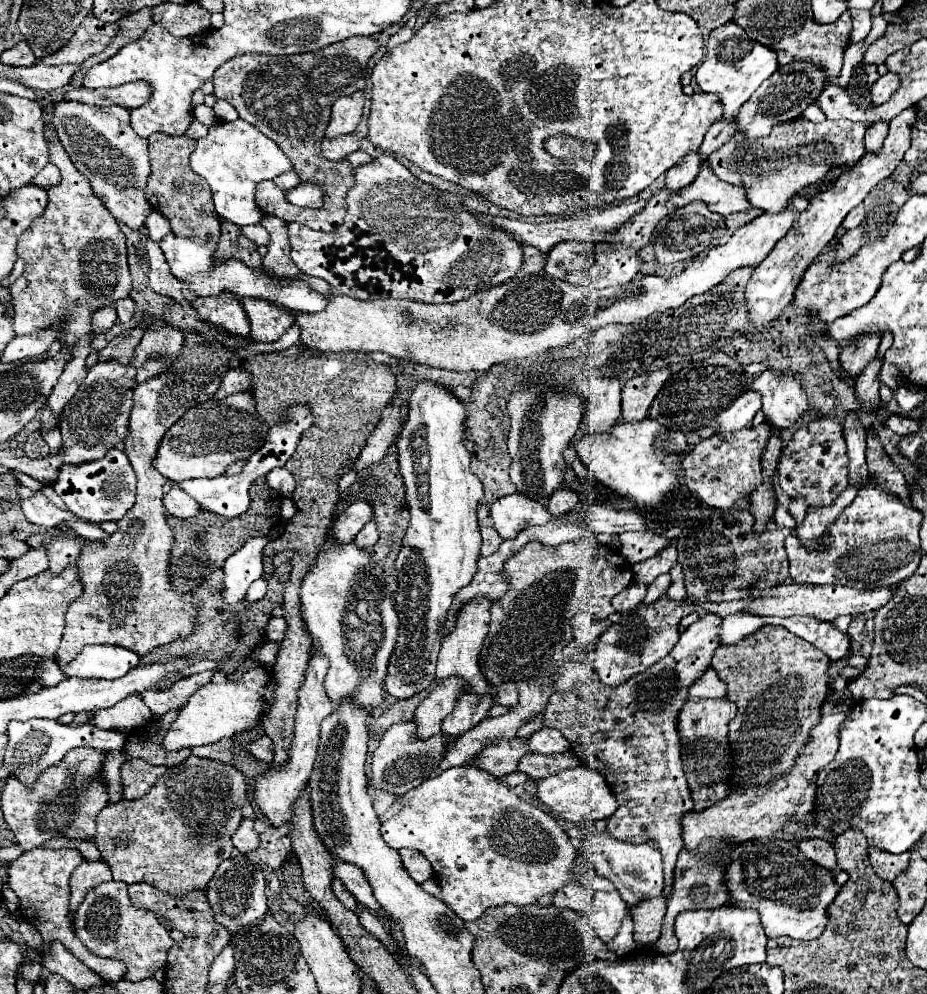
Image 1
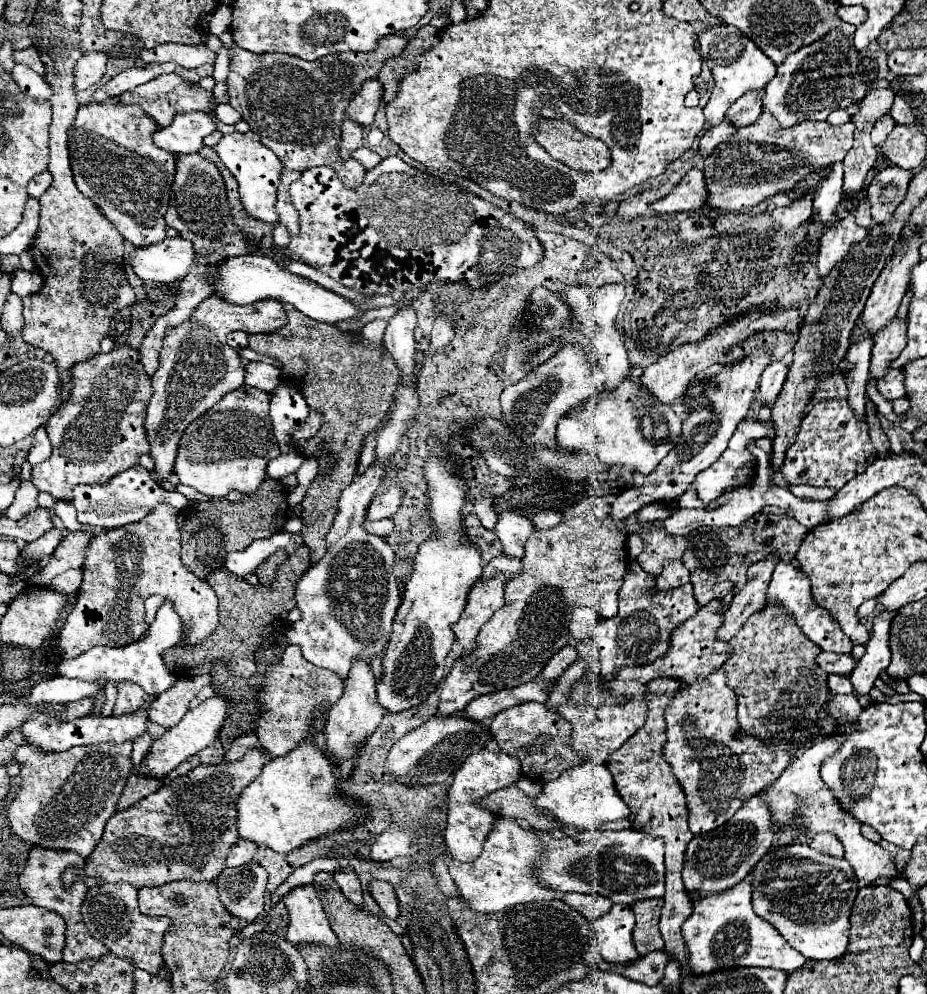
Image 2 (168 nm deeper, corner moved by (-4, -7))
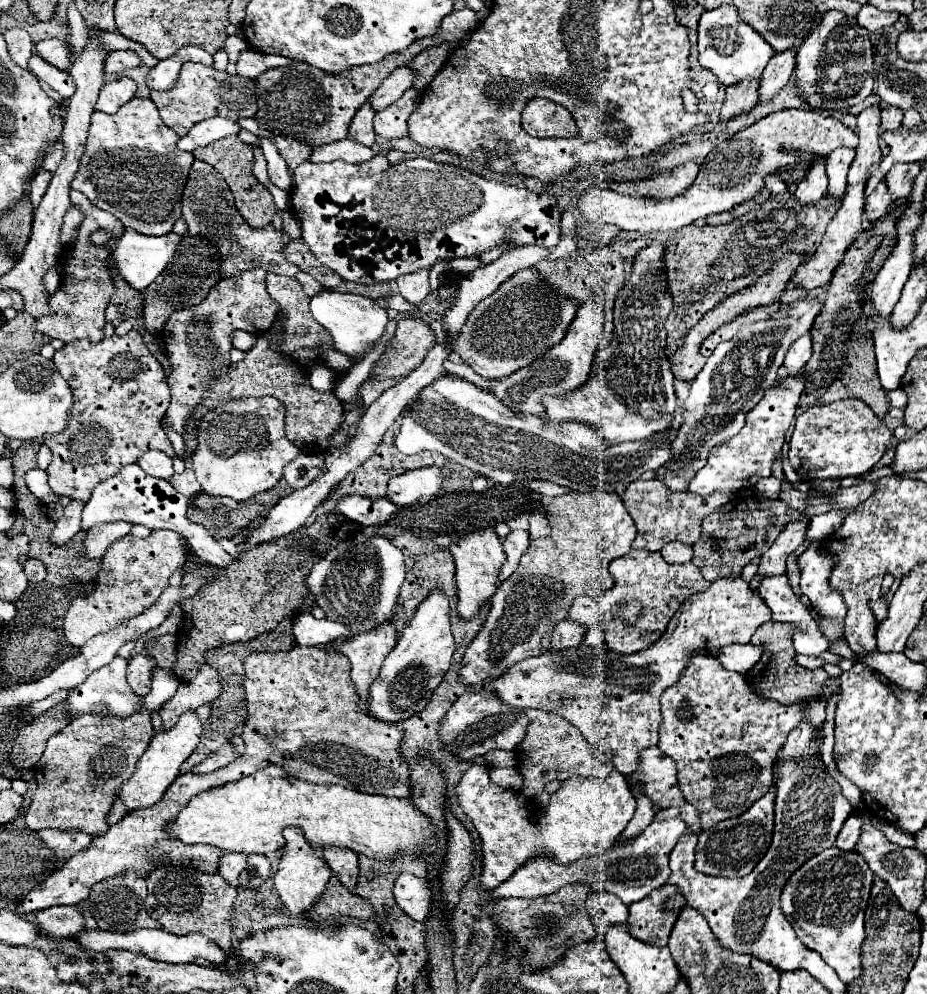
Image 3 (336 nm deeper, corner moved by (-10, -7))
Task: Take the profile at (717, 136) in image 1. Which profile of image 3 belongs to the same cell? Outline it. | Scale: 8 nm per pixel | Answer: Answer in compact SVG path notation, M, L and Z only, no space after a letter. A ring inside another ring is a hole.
M785 50L783 54L773 54L761 76L759 100L769 102L791 78L795 70L795 50Z

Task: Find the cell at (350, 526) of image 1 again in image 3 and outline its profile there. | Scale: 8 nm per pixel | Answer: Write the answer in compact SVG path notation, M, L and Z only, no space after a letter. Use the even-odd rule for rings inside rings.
M437 466L407 470L389 480L387 498L399 506L409 506L421 498L433 498L441 490L441 482L443 474Z

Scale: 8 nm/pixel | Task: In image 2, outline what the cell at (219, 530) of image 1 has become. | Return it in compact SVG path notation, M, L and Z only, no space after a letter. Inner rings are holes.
M269 478L243 502L227 502L215 498L209 502L189 504L179 512L183 566L197 578L205 580L207 574L223 566L227 554L245 550L255 538L269 538L283 530L289 518L287 508L287 488L283 488L279 480Z

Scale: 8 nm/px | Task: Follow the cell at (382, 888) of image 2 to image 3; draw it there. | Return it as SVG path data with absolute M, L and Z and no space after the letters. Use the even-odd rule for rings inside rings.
M401 874L395 882L393 894L397 904L413 920L425 920L429 916L433 904L433 892L431 884L425 878L417 878L413 874Z

